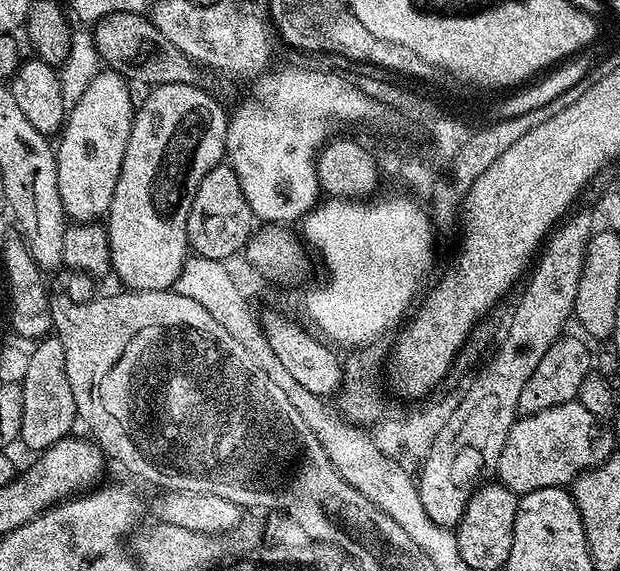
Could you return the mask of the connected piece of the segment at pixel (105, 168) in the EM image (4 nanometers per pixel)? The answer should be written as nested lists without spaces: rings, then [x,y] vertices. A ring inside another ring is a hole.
[[[100,70],[88,82],[88,86],[84,90],[84,94],[80,94],[78,100],[73,101],[72,107],[69,109],[65,124],[62,125],[62,131],[56,140],[56,178],[60,186],[60,202],[64,202],[64,210],[67,217],[71,221],[79,224],[88,224],[98,222],[109,213],[112,206],[112,194],[116,190],[116,182],[120,178],[120,170],[124,166],[124,150],[128,150],[128,138],[132,130],[132,122],[134,121],[134,113],[136,111],[136,100],[130,97],[131,85],[127,83],[119,72],[113,70]]]

